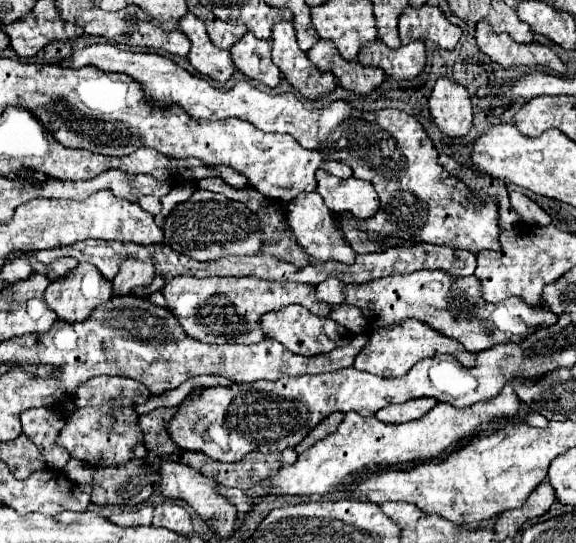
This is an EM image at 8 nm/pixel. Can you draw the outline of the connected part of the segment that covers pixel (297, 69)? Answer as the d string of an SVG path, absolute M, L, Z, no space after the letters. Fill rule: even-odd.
M277 21L277 25L273 25L271 43L273 43L273 63L279 65L283 77L295 89L299 89L303 97L317 99L323 93L333 91L335 77L331 73L315 69L307 53L299 49L291 21Z

